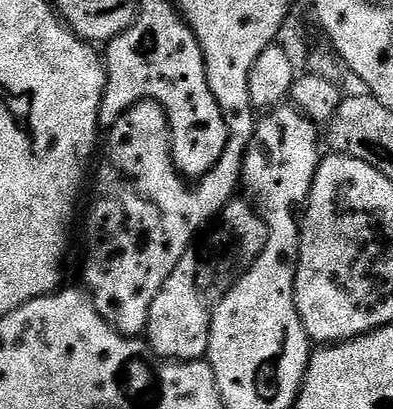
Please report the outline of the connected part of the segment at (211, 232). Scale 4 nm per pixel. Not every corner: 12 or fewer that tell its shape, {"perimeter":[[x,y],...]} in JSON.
{"perimeter":[[233,199],[201,228],[150,307],[158,357],[208,352],[214,306],[268,227]]}

